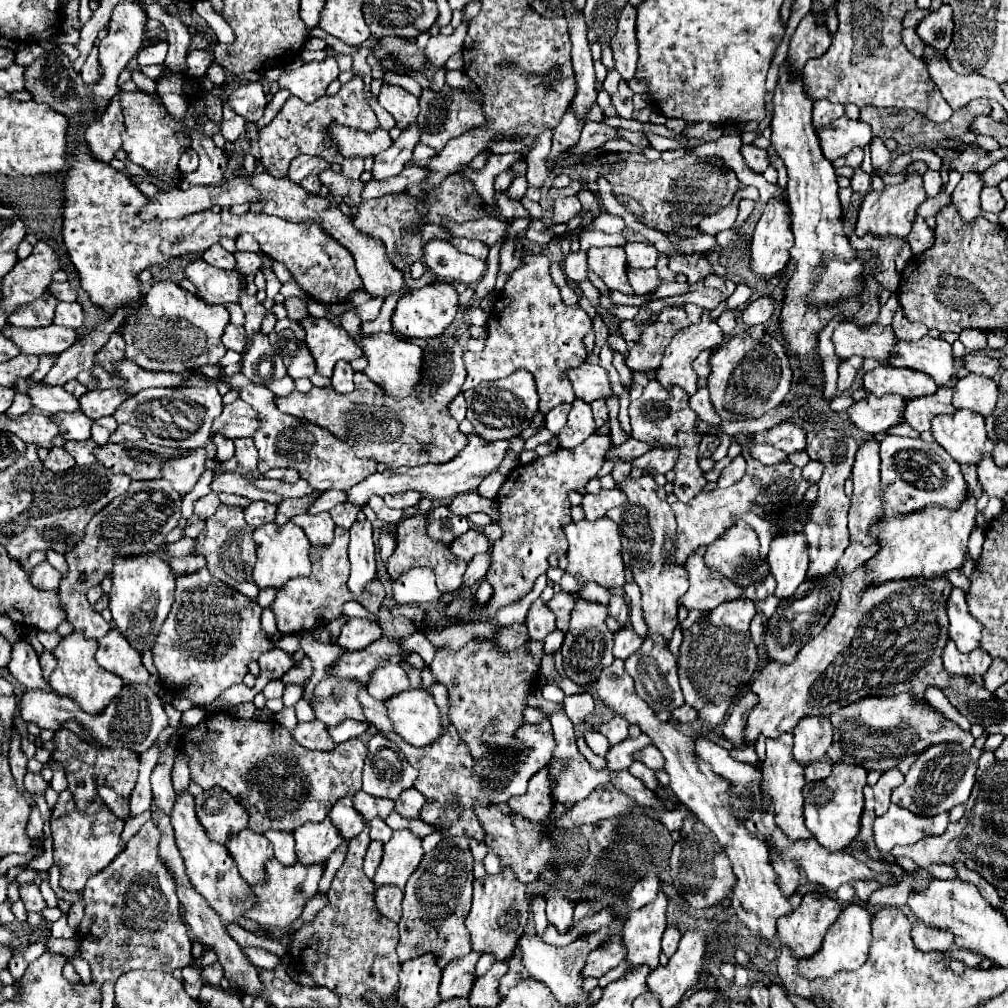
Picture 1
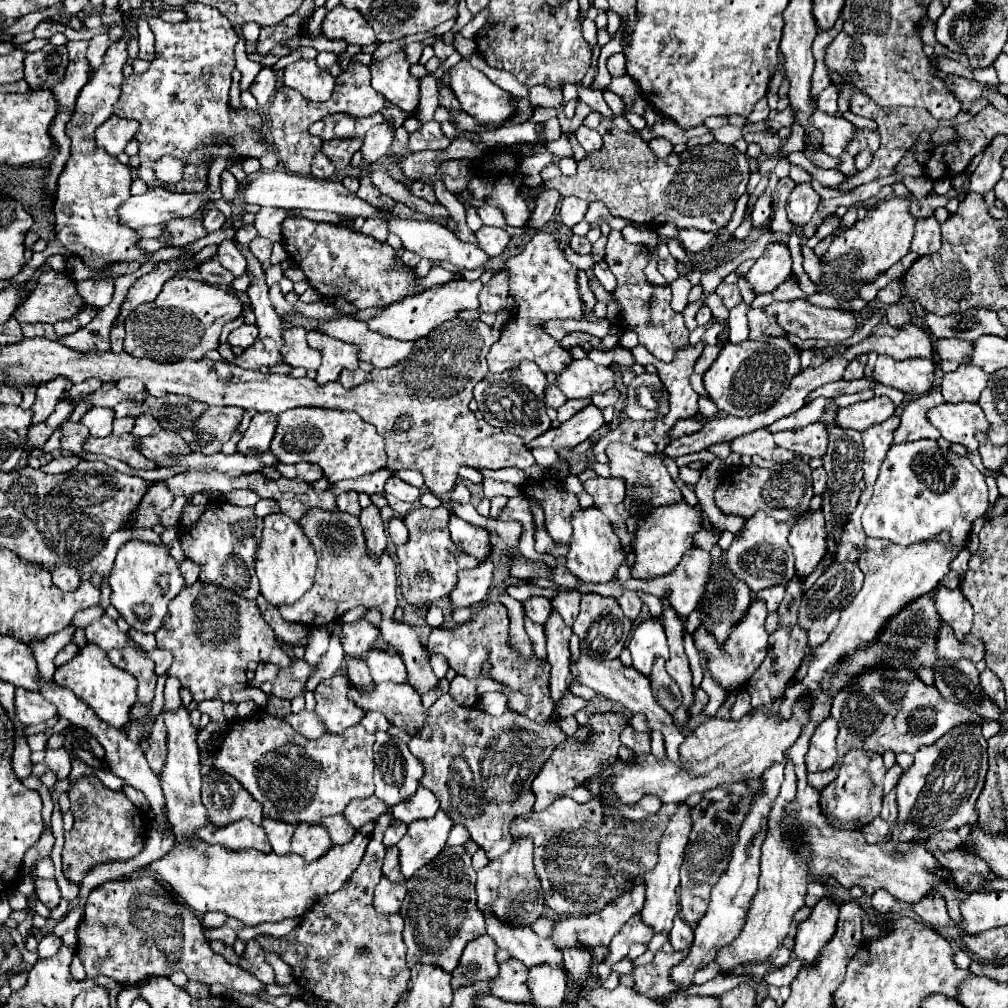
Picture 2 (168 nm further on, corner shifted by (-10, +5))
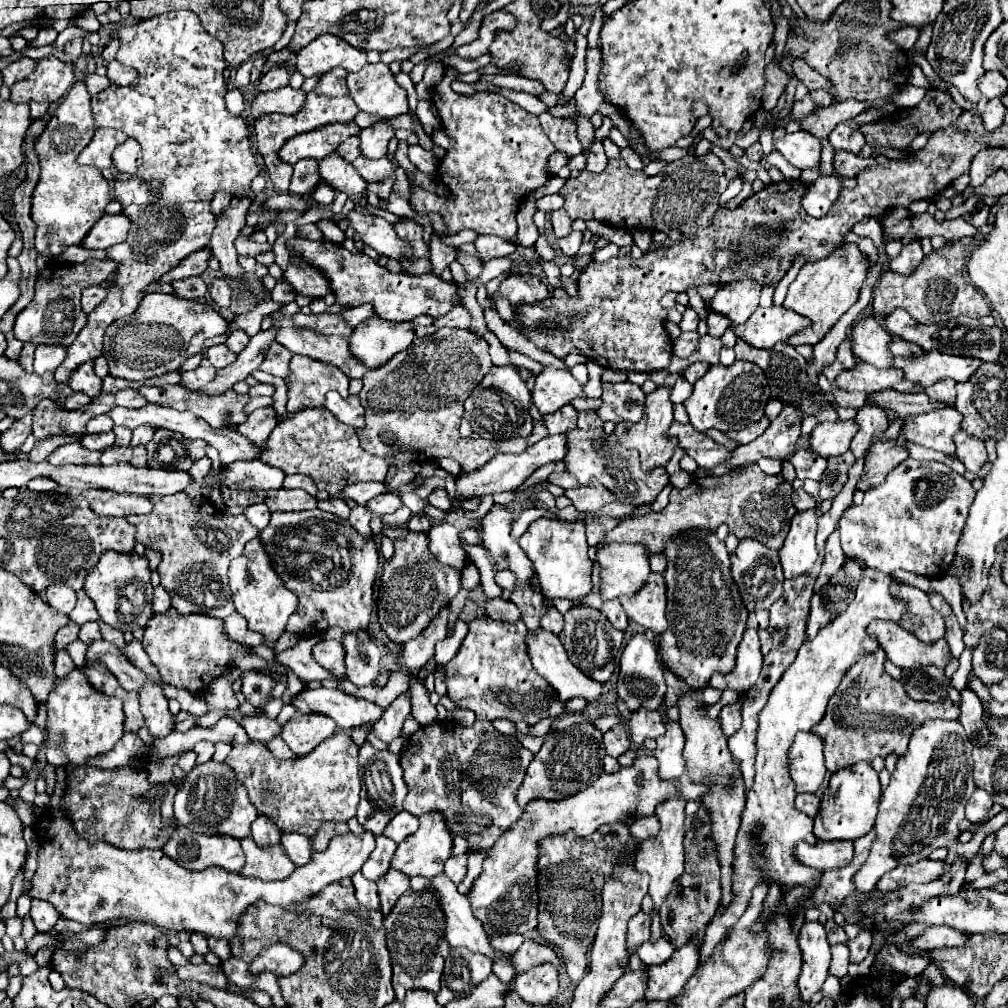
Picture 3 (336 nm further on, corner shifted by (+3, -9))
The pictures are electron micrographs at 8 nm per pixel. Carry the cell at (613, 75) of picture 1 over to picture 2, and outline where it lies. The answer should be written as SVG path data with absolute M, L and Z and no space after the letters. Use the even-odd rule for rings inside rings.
M613 54L607 60L607 68L611 72L611 76L625 76L627 74L627 66L625 66L625 56L623 54Z

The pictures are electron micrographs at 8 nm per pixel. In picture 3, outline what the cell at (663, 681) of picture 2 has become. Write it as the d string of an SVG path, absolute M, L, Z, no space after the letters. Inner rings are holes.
M638 710L628 720L628 732L630 732L630 740L636 746L642 746L642 742L646 738L654 738L654 740L660 738L666 732L662 714L658 710L654 710L654 712L650 712L650 710Z

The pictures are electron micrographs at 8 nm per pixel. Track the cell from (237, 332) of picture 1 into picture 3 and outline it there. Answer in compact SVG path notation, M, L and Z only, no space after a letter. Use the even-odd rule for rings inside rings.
M212 346L212 348L208 348L206 356L208 356L210 364L212 364L216 370L222 370L222 368L226 368L228 364L232 364L232 362L236 360L236 354L232 354L232 352L228 350L228 346Z

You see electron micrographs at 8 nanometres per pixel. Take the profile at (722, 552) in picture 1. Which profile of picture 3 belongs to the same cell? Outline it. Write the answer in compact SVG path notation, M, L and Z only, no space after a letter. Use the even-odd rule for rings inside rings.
M744 538L740 540L736 552L730 554L730 562L732 562L732 578L738 584L738 590L744 598L744 606L748 608L748 612L768 610L782 596L784 574L782 574L778 552L760 546L760 542L750 542L750 538L748 540Z

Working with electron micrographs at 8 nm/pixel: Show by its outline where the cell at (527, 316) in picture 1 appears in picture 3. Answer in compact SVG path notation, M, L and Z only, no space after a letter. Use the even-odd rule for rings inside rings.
M522 274L522 276L510 276L500 284L500 290L494 296L506 296L510 304L524 304L524 302L536 302L550 296L548 286L540 282L538 276Z

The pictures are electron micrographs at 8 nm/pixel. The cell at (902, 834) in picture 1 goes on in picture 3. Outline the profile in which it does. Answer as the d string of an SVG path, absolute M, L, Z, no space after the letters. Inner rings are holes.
M798 842L794 848L794 856L800 864L826 872L832 868L842 868L848 862L852 862L854 846L852 842Z

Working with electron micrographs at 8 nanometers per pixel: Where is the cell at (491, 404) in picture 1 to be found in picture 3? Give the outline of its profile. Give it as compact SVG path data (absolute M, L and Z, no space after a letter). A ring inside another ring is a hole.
M492 366L484 380L468 396L464 408L464 418L480 438L508 440L516 436L528 436L532 432L530 392L516 366Z

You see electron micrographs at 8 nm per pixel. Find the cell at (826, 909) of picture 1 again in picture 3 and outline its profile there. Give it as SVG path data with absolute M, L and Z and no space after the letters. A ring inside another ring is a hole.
M804 922L800 928L800 950L804 958L798 976L798 992L804 1002L810 1002L822 988L830 966L830 944L820 922Z

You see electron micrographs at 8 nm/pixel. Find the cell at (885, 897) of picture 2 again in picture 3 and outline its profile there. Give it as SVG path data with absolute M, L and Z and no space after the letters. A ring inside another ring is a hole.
M862 928L862 932L860 932L854 940L848 940L848 948L850 948L850 962L852 962L852 964L860 964L860 962L868 956L870 946L872 946L870 930L868 930L868 928Z

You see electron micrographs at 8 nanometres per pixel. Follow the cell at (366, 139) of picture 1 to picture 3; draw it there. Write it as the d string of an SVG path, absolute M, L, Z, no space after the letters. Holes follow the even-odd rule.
M336 122L304 134L296 134L294 138L288 138L280 148L280 160L286 164L296 164L302 158L320 160L326 154L334 152L348 136L358 132L360 128L354 122L346 122L346 124Z

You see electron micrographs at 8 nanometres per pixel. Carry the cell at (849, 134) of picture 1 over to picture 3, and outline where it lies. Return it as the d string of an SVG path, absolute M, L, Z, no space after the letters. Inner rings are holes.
M800 130L794 134L784 134L774 140L774 150L778 150L792 166L804 170L820 164L820 138Z

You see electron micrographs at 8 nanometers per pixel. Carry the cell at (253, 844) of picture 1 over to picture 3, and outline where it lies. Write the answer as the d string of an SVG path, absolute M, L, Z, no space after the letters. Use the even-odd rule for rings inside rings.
M178 826L172 838L162 846L162 852L192 872L206 870L210 866L238 872L240 866L244 866L244 852L240 850L240 840L222 834L196 834L186 826Z

